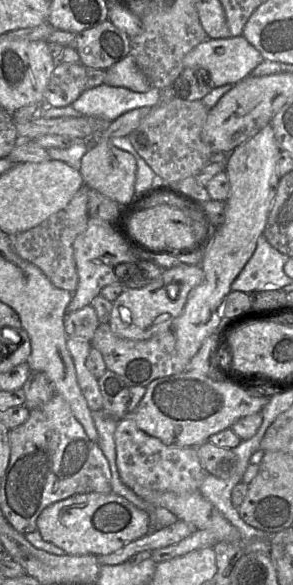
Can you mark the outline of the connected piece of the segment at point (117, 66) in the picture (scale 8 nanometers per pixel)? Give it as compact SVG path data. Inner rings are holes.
M129 54L106 70L104 84L139 93L145 93L151 88L149 80Z

